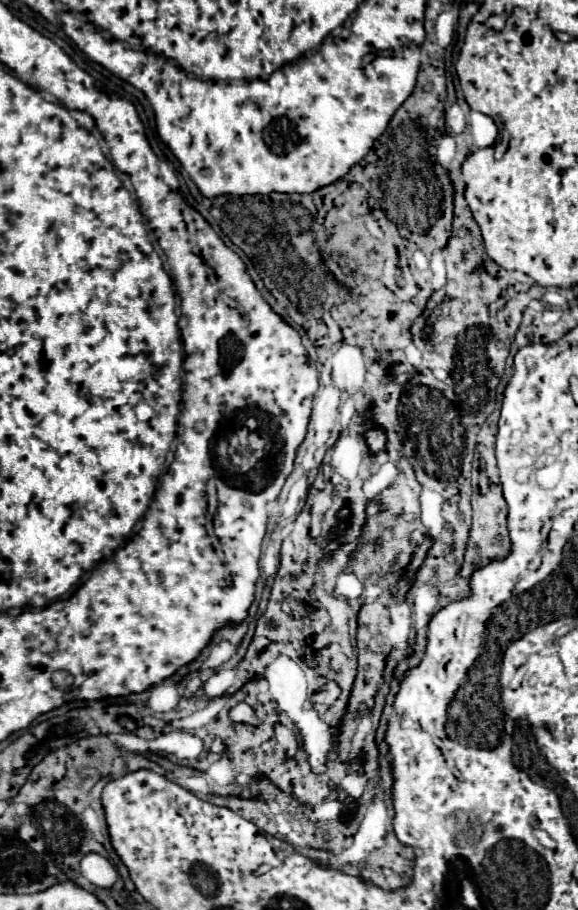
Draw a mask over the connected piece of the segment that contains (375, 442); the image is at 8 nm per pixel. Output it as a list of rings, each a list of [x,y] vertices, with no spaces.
[[[370,429],[366,433],[366,441],[368,441],[368,447],[370,447],[370,453],[378,453],[384,449],[386,445],[386,433],[382,429]]]

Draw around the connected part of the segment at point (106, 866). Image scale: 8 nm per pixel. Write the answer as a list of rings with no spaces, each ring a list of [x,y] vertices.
[[[90,853],[80,863],[80,873],[96,887],[112,887],[118,873],[110,861],[98,853]]]

